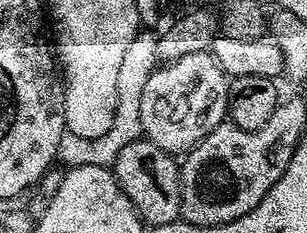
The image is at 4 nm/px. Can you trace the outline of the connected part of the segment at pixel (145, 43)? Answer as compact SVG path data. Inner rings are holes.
M140 32L135 39L127 45L126 54L123 55L122 64L118 68L118 90L116 92L116 109L114 122L106 135L96 139L86 139L79 135L71 135L68 131L61 137L57 148L57 158L64 166L73 168L75 166L112 166L114 159L118 157L119 151L142 136L141 120L139 119L139 105L142 102L143 90L147 85L156 68L158 68L160 57L158 55L157 37L154 34Z

